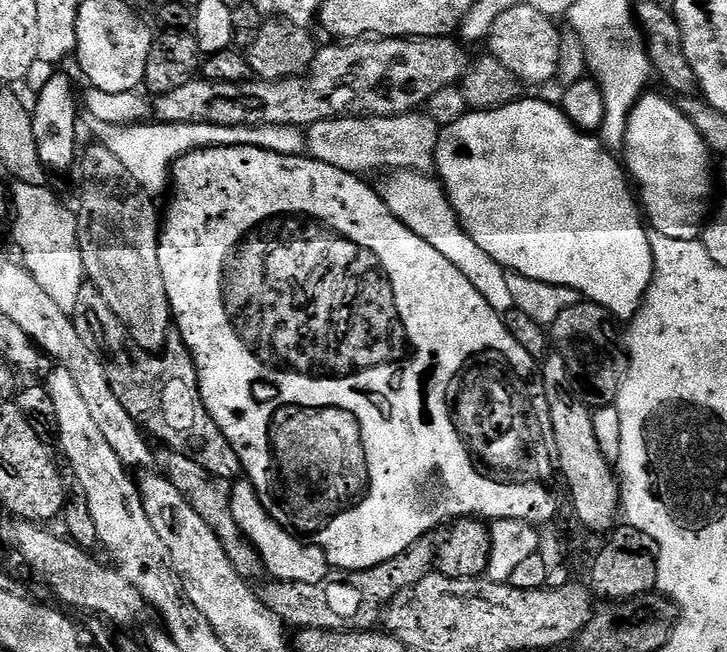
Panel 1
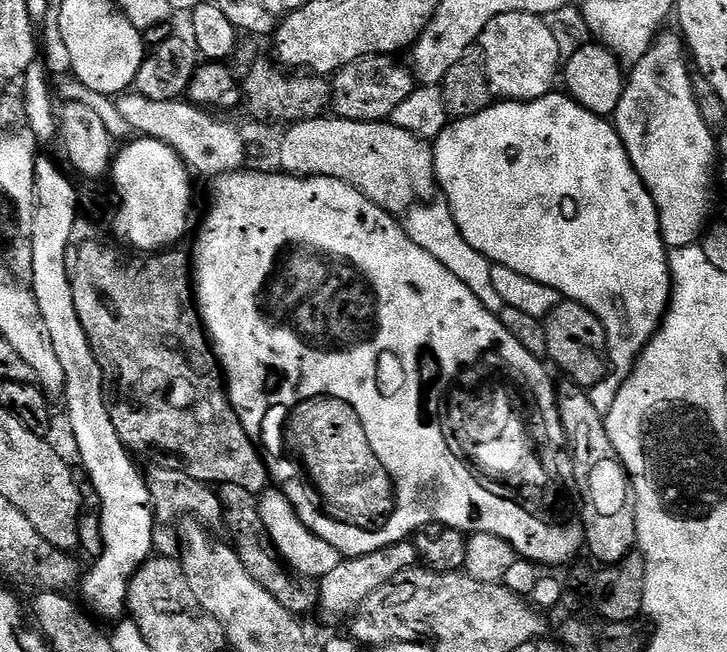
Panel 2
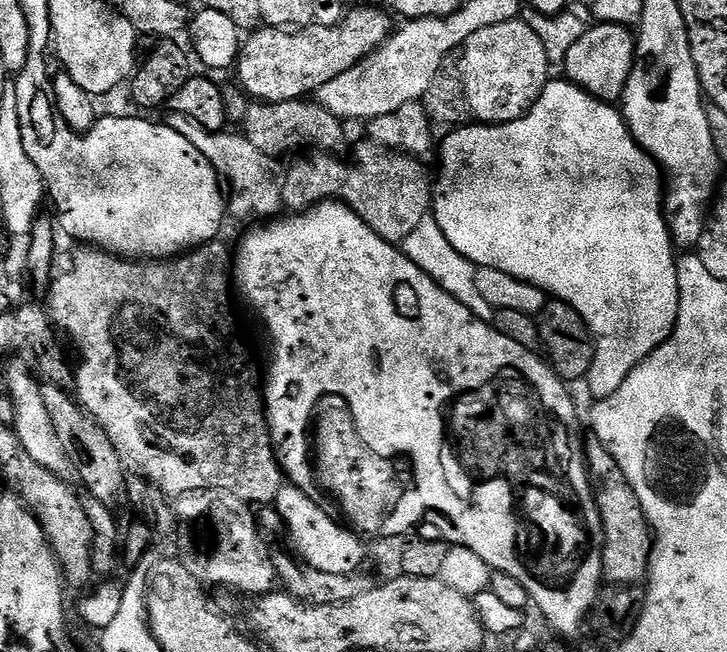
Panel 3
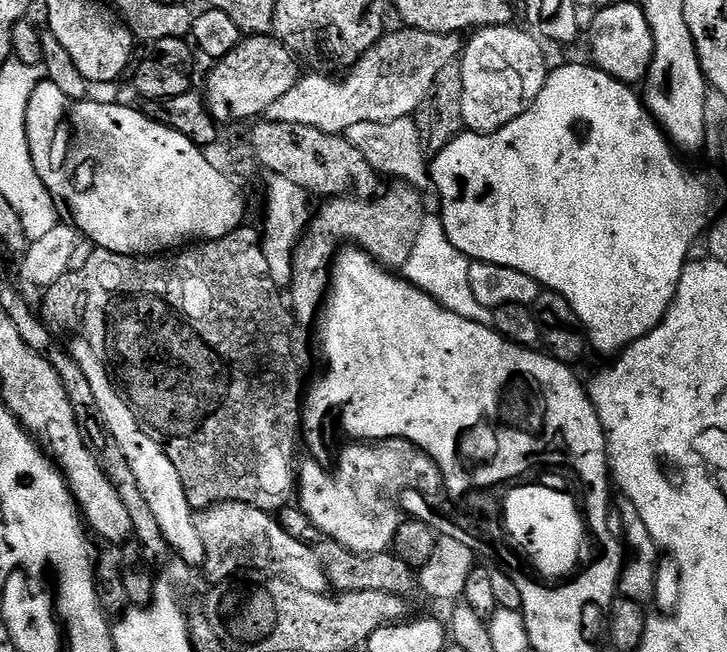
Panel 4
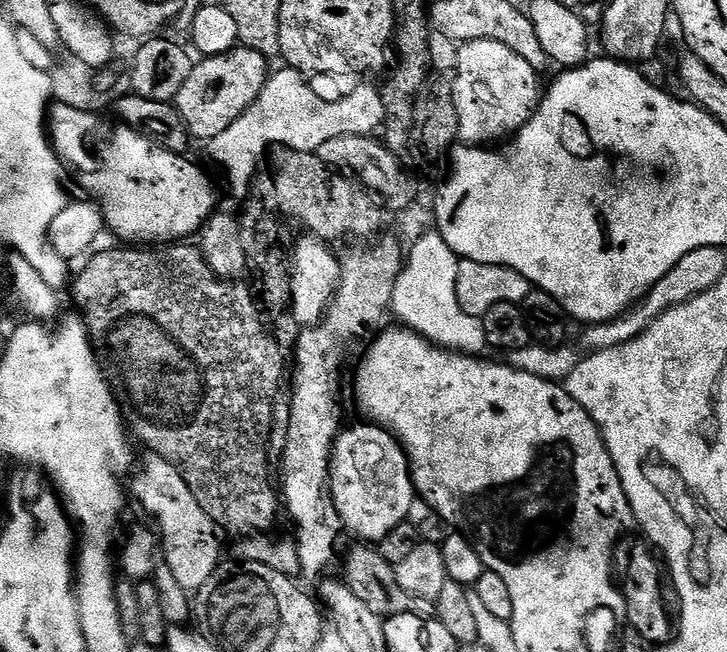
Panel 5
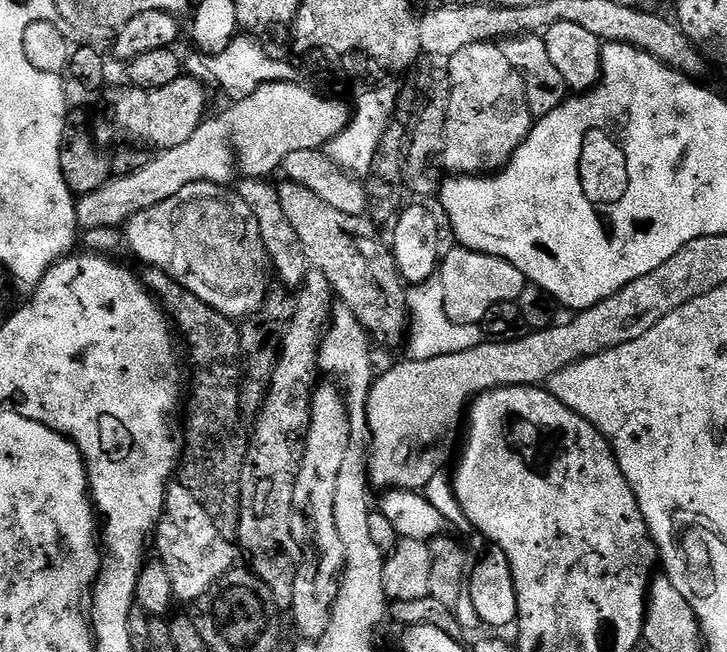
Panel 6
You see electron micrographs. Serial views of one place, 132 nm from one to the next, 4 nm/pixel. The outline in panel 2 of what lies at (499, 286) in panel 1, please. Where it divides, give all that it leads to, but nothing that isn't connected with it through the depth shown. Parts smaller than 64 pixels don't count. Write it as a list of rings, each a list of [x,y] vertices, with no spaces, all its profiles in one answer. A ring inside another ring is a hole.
[[[417,203],[408,209],[402,220],[404,233],[414,242],[418,242],[418,246],[422,246],[422,250],[426,250],[426,254],[430,254],[438,262],[442,262],[442,266],[446,266],[446,270],[450,270],[450,274],[454,274],[454,278],[458,278],[458,282],[465,284],[474,293],[474,298],[478,298],[478,302],[482,302],[482,306],[486,306],[486,310],[497,314],[501,312],[505,308],[504,303],[499,294],[494,294],[494,282],[490,279],[492,261],[487,260],[482,254],[478,254],[478,250],[474,250],[474,246],[470,246],[470,242],[466,242],[466,238],[460,236],[460,231],[447,203],[424,203]]]

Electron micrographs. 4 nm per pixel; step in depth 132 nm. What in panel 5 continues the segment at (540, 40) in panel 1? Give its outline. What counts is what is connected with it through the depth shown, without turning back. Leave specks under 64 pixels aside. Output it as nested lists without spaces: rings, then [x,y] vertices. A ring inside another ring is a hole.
[[[470,40],[459,45],[454,71],[454,106],[458,110],[458,136],[468,146],[488,146],[491,140],[503,141],[524,127],[524,123],[536,112],[536,105],[542,99],[542,84],[538,72],[521,55],[510,50],[502,42]]]

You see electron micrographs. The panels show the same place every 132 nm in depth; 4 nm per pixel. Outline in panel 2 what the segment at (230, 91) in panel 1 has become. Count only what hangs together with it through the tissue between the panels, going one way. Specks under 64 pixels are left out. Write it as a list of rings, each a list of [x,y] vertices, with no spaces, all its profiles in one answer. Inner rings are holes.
[[[391,55],[362,56],[344,68],[339,68],[330,80],[331,111],[341,120],[387,121],[395,107],[410,95],[414,87],[413,73],[396,60],[399,59]]]

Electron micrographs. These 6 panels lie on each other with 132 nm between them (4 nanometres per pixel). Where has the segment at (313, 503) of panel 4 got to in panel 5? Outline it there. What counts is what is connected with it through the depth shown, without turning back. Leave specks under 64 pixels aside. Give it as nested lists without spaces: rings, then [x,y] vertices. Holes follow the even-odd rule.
[[[363,422],[353,428],[345,427],[336,437],[332,447],[332,467],[330,469],[330,499],[340,515],[340,523],[364,542],[379,542],[394,530],[394,526],[405,523],[416,500],[416,488],[412,485],[413,469],[410,467],[409,453],[404,451],[399,440],[386,428],[378,424]]]

